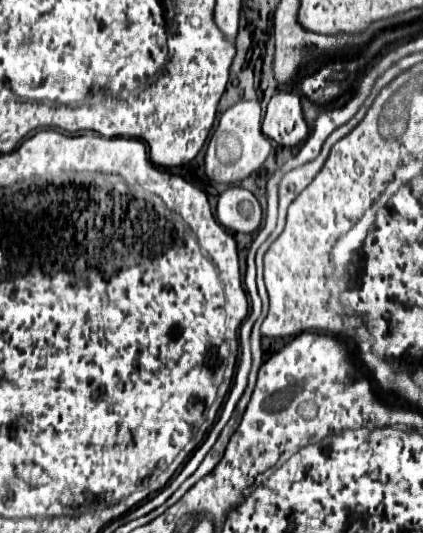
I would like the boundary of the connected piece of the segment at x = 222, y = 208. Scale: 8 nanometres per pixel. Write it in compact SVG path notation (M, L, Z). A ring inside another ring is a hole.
M228 186L216 206L216 218L222 226L236 232L254 232L262 220L262 208L256 196L242 186Z

